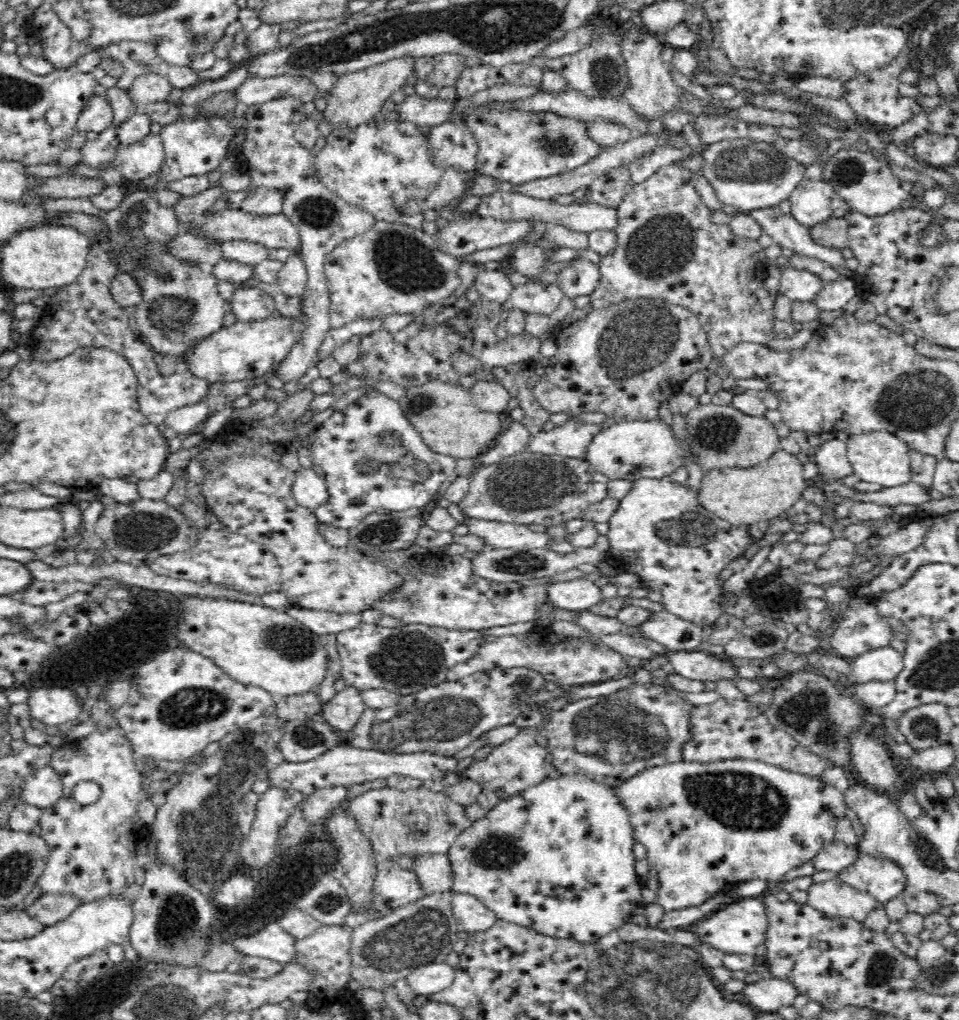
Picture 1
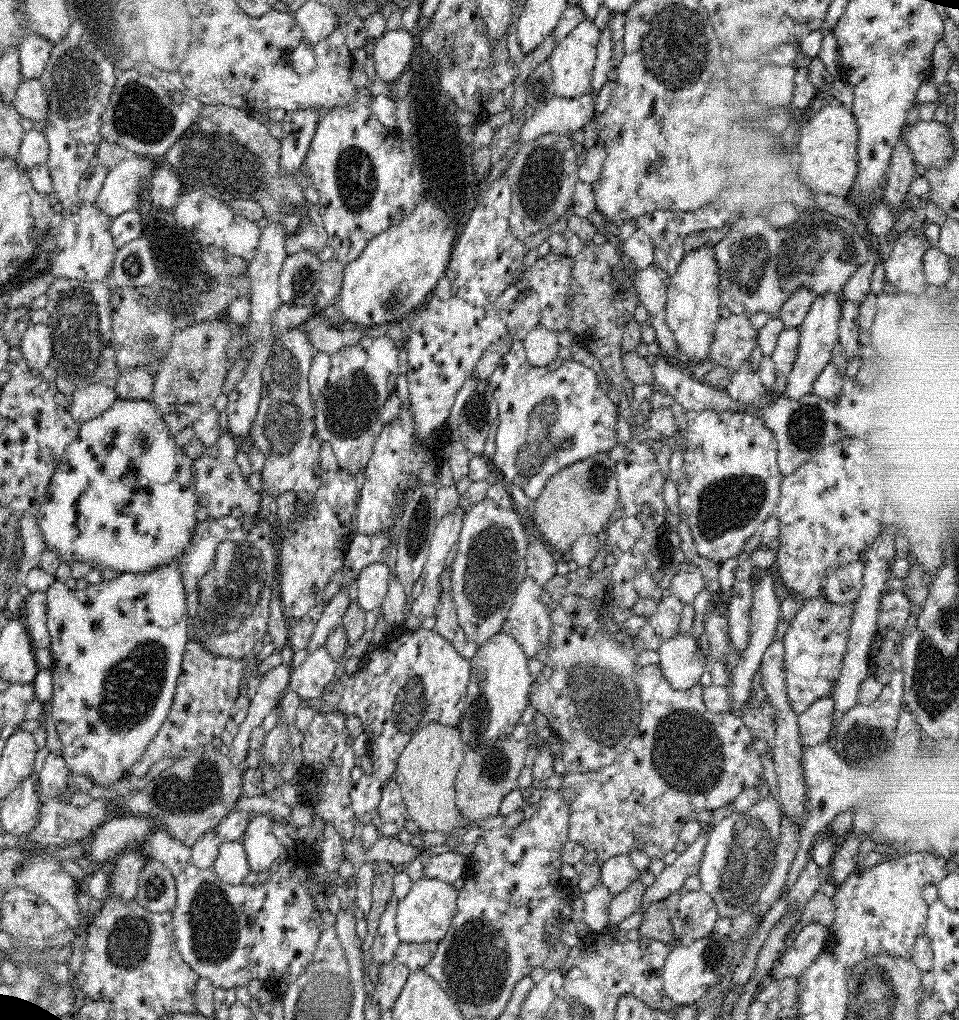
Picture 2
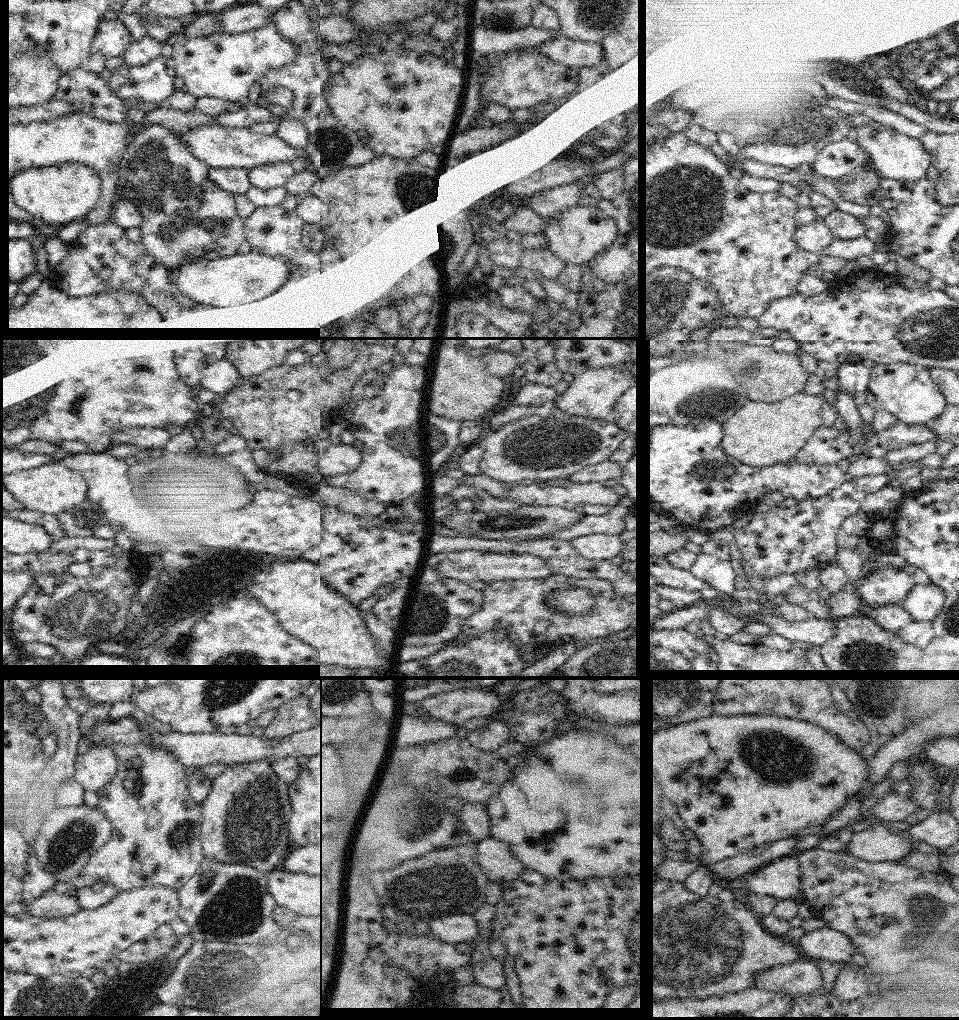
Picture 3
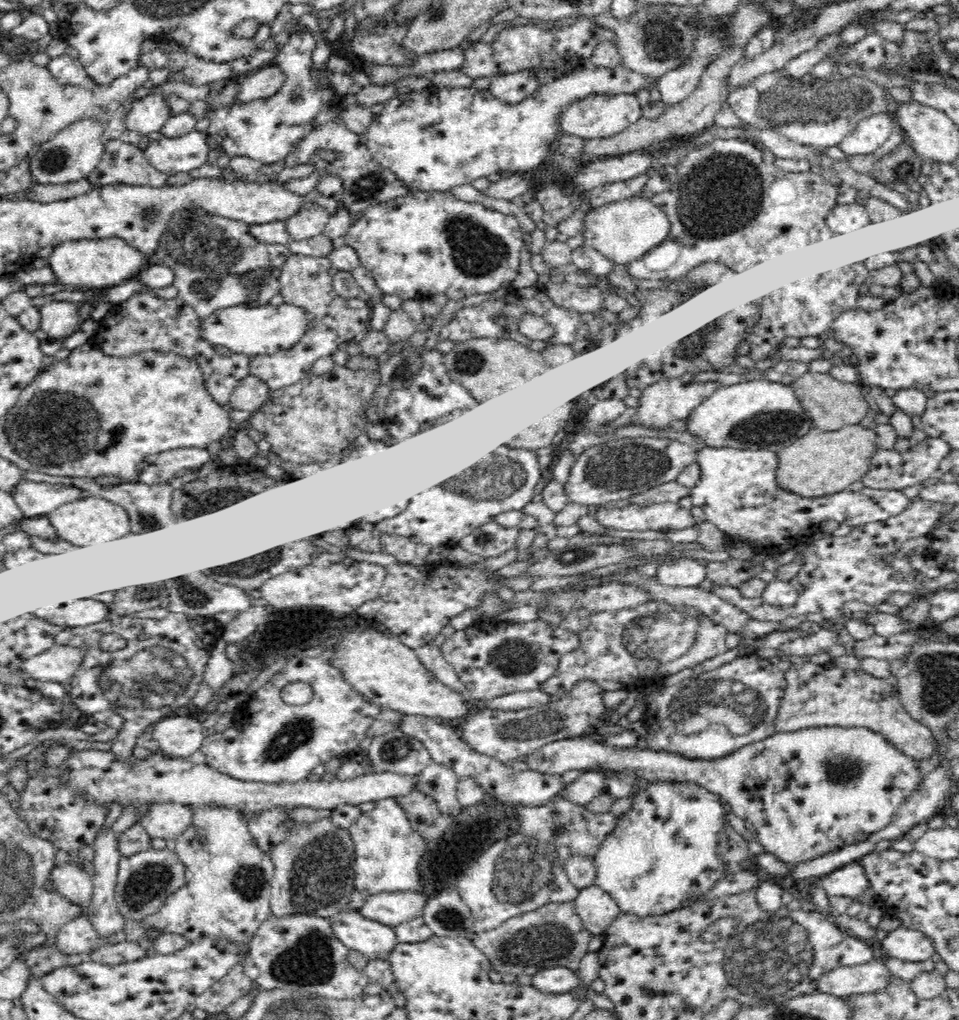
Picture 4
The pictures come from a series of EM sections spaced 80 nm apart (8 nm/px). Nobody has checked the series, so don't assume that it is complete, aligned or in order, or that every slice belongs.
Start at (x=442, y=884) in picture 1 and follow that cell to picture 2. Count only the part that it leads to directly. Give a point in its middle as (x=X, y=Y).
(x=134, y=383)

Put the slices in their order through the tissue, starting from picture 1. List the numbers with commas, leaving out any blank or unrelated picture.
1, 2, 3, 4

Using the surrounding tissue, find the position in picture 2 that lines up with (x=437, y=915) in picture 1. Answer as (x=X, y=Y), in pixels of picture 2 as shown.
(x=98, y=368)

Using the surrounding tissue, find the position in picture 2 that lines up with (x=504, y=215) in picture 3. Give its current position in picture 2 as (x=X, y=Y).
(x=717, y=594)

